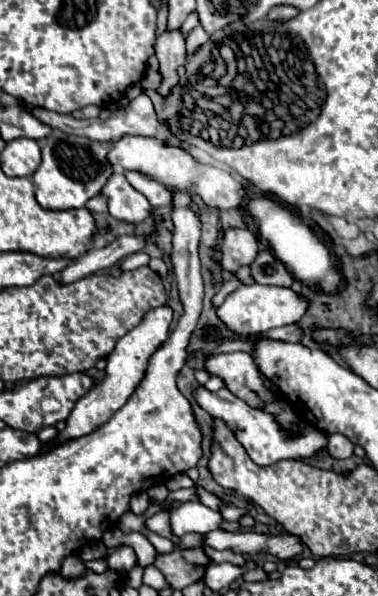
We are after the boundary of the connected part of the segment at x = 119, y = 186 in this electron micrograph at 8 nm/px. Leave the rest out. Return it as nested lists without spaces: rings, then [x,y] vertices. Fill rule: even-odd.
[[[115,172],[113,178],[105,184],[105,190],[101,192],[109,198],[109,212],[117,220],[127,222],[141,222],[151,214],[151,204],[143,194],[139,194],[123,174]]]

